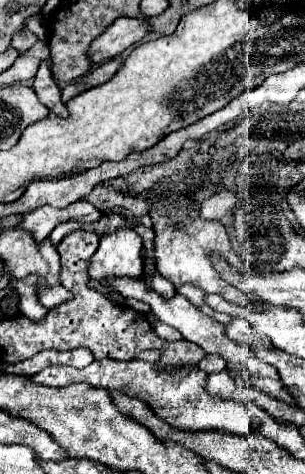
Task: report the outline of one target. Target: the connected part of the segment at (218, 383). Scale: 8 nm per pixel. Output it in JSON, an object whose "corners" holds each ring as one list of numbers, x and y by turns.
{"corners":[[227,371,211,373,207,377,207,391,211,391,211,395,221,395,221,397,233,399,233,395,235,395,233,379,227,375]]}

